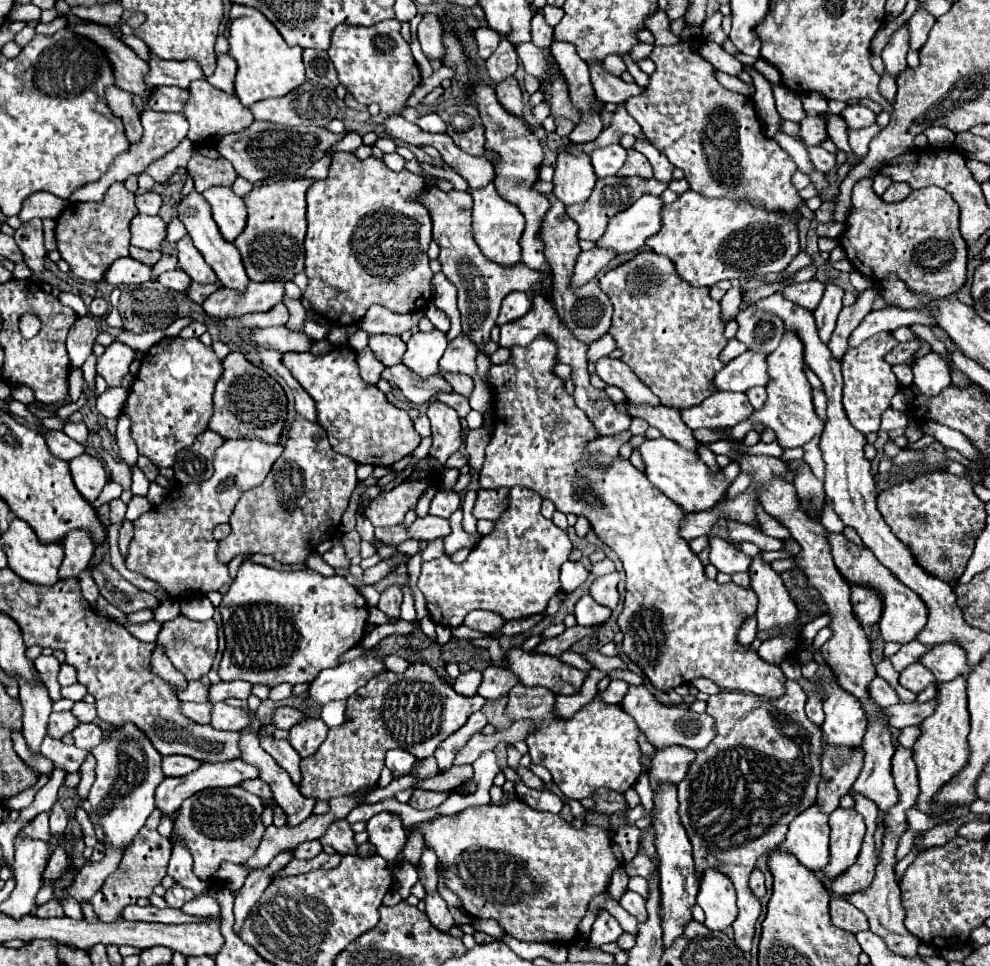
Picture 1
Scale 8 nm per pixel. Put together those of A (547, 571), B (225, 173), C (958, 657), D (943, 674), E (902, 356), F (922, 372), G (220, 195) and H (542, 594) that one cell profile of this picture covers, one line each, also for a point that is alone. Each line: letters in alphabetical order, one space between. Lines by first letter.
A H
B
C D
E
F
G

